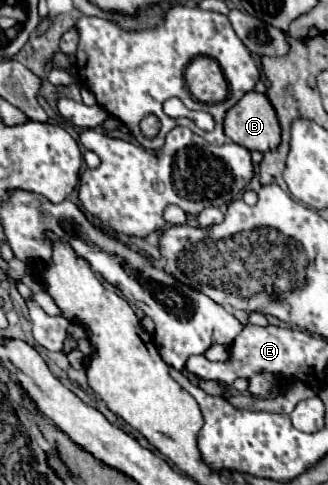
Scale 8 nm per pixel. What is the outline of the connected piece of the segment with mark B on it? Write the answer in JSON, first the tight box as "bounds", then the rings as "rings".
{"bounds":[224,91,282,151],"rings":[[[250,91],[224,119],[226,135],[250,151],[274,151],[282,141],[280,121],[266,95]]]}

